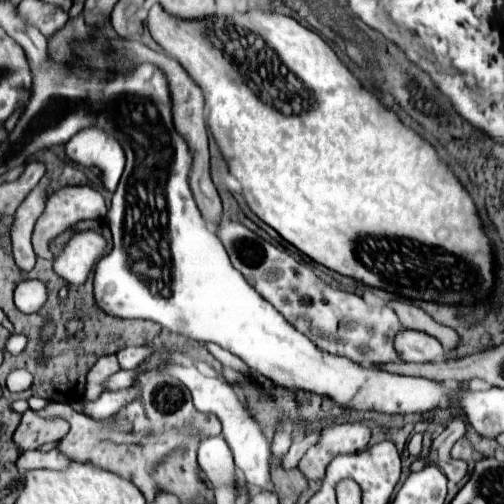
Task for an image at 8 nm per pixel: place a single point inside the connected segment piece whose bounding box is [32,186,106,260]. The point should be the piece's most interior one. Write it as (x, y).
(69, 205)

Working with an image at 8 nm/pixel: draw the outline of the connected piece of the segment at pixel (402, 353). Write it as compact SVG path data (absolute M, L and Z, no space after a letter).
M410 328L398 330L394 344L398 360L402 362L424 364L424 362L436 362L444 356L442 344L430 334L424 334L420 330L410 330Z

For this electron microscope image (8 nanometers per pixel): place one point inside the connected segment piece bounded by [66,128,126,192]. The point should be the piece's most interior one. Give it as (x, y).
(91, 147)

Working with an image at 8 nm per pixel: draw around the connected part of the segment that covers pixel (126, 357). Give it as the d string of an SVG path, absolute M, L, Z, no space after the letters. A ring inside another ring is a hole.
M142 346L142 348L124 348L116 352L120 368L136 368L150 354L150 350L152 350L150 346Z

